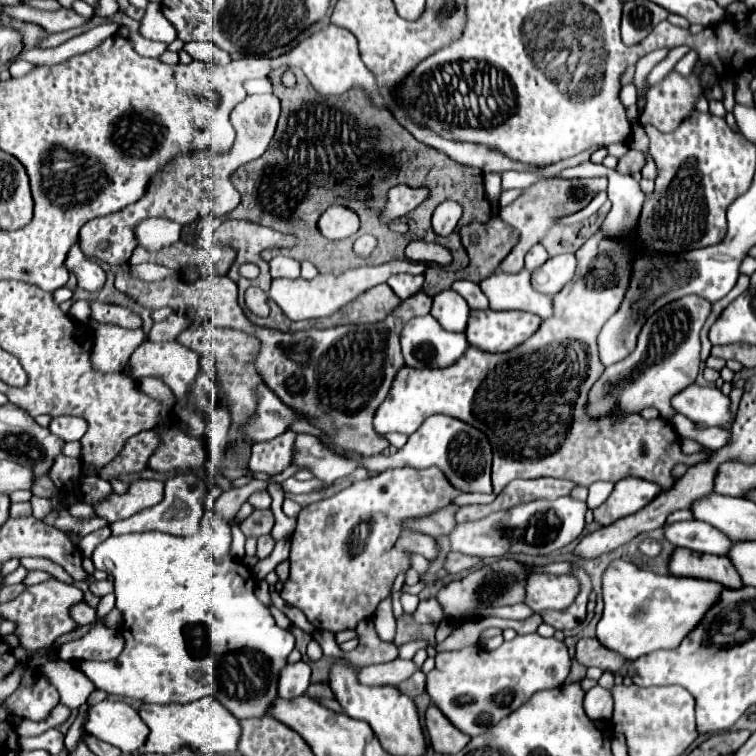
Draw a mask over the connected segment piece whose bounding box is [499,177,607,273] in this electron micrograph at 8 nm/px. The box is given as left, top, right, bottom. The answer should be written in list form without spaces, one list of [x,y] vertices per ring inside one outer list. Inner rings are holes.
[[[595,177],[595,179],[543,179],[533,183],[531,187],[523,189],[523,193],[505,209],[499,211],[499,217],[505,219],[505,223],[513,225],[515,229],[519,229],[521,239],[519,243],[513,247],[513,251],[507,255],[507,259],[499,265],[499,269],[509,271],[509,273],[517,273],[523,269],[523,257],[525,253],[541,241],[541,237],[549,231],[549,227],[555,223],[555,219],[563,217],[563,215],[571,215],[579,209],[583,209],[585,205],[591,203],[591,199],[599,193],[607,189],[607,177]]]

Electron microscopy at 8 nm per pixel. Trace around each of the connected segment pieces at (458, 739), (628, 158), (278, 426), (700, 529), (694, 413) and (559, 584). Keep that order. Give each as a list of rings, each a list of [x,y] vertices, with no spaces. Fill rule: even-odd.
[[[429,705],[425,711],[425,727],[427,727],[429,739],[433,735],[431,747],[435,749],[435,753],[441,753],[441,755],[459,753],[471,739],[465,733],[461,733],[457,727],[453,727],[451,721],[435,705]]]
[[[629,149],[629,153],[627,153],[627,155],[623,155],[623,157],[619,159],[619,163],[617,163],[615,171],[625,173],[625,175],[629,175],[629,173],[633,175],[633,173],[641,171],[641,169],[643,169],[643,165],[645,165],[645,153],[635,151],[635,149]]]
[[[261,385],[255,391],[259,395],[257,413],[243,427],[243,433],[251,437],[255,443],[267,441],[285,433],[287,423],[291,423],[291,419],[301,419],[299,415],[295,415],[295,411],[291,411],[291,407],[279,401],[267,387]]]
[[[679,521],[679,523],[665,523],[663,535],[669,543],[677,547],[687,547],[691,551],[699,553],[713,553],[713,555],[725,555],[731,547],[731,539],[725,537],[715,527],[703,523],[703,521]]]
[[[691,383],[691,387],[679,391],[671,403],[677,413],[683,413],[691,421],[705,423],[709,427],[719,427],[731,421],[731,415],[727,411],[729,397],[723,395],[717,387],[701,387],[697,383]]]
[[[535,573],[527,577],[527,591],[525,591],[525,603],[535,611],[563,611],[579,593],[579,581],[575,575],[547,575],[547,573]]]

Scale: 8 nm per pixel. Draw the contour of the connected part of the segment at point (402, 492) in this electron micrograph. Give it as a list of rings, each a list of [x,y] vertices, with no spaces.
[[[403,467],[351,483],[337,495],[311,503],[299,513],[299,525],[291,535],[291,573],[281,589],[283,599],[301,609],[319,631],[355,629],[389,595],[395,577],[411,569],[409,555],[419,553],[433,561],[439,553],[429,535],[403,531],[403,519],[431,515],[447,507],[457,495],[461,491],[447,483],[439,467]]]

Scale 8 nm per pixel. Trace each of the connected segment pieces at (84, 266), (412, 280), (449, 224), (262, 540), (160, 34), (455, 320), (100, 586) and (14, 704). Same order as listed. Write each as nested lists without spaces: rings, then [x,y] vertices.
[[[73,257],[71,261],[71,269],[77,277],[77,285],[87,289],[87,291],[99,291],[105,283],[105,273],[99,267],[99,263],[95,263],[93,259],[87,257]]]
[[[395,275],[387,281],[393,291],[399,295],[399,299],[407,299],[411,295],[415,295],[421,287],[423,287],[423,275]]]
[[[443,201],[433,213],[433,231],[437,235],[449,235],[453,227],[459,223],[461,205],[455,201]]]
[[[263,535],[257,539],[257,557],[265,559],[265,553],[271,553],[275,547],[275,541],[271,539],[271,535]]]
[[[149,3],[145,17],[141,19],[139,27],[141,37],[151,39],[151,41],[161,41],[161,43],[171,43],[177,39],[175,27],[161,15],[159,3]]]
[[[445,289],[433,297],[431,315],[447,331],[465,331],[469,311],[471,309],[469,309],[467,301],[461,295],[457,295],[453,289]]]
[[[111,579],[93,581],[93,583],[91,583],[91,593],[97,595],[97,597],[103,597],[103,595],[107,595],[107,593],[113,593],[113,583],[111,583]]]
[[[35,673],[35,685],[25,689],[17,689],[3,705],[11,709],[11,715],[41,721],[49,715],[49,711],[59,703],[57,689],[41,675]]]

